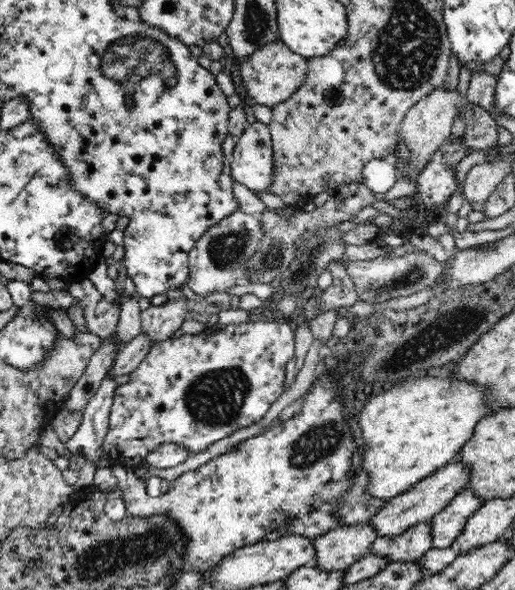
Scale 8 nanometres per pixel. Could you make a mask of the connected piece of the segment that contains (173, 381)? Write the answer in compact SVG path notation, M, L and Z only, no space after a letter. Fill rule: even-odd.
M274 317L265 323L244 322L221 330L208 326L201 335L184 334L181 339L155 342L151 353L130 374L129 381L115 390L102 446L112 465L133 467L165 443L181 444L191 454L205 452L211 444L229 437L237 429L261 421L284 392L285 365L295 351L293 330L291 322L281 323Z

